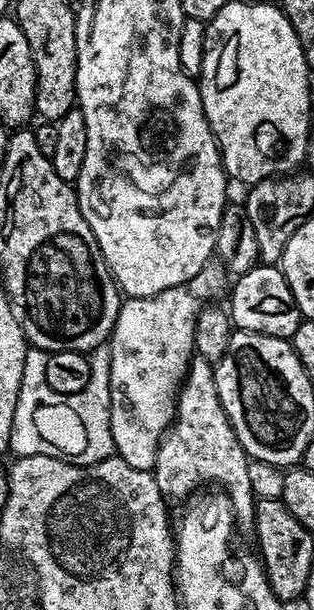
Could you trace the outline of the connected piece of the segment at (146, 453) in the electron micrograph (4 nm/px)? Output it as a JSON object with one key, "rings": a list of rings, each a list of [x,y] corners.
{"rings":[[[155,296],[127,298],[120,305],[115,326],[111,329],[109,353],[111,356],[111,431],[115,454],[129,468],[154,471],[155,457],[159,444],[167,433],[171,423],[175,421],[175,403],[179,397],[187,369],[191,359],[196,357],[195,329],[199,323],[201,311],[191,300],[171,300],[171,304],[143,302],[155,300]]]}

